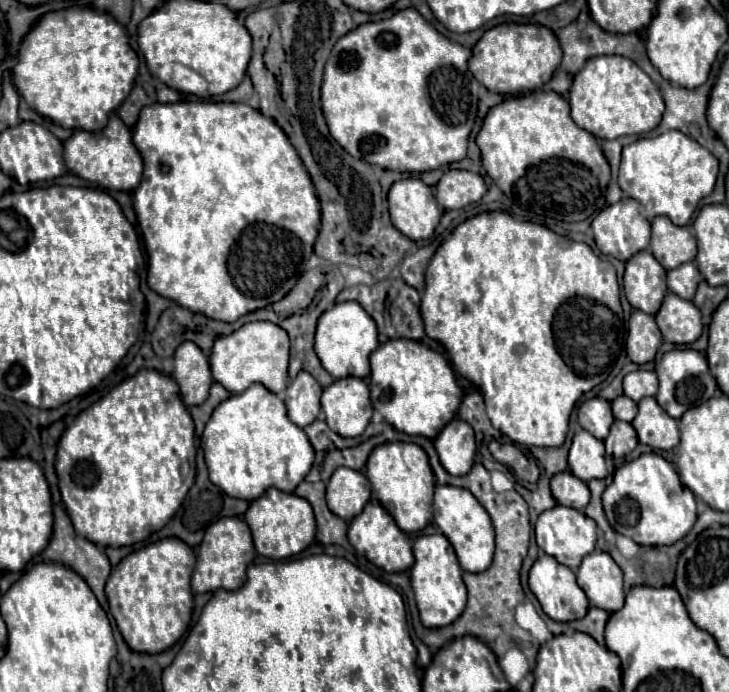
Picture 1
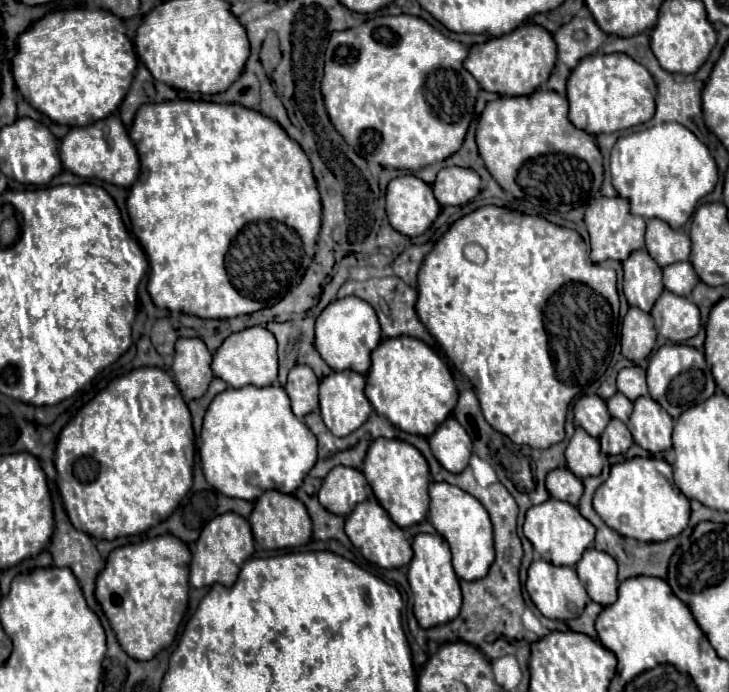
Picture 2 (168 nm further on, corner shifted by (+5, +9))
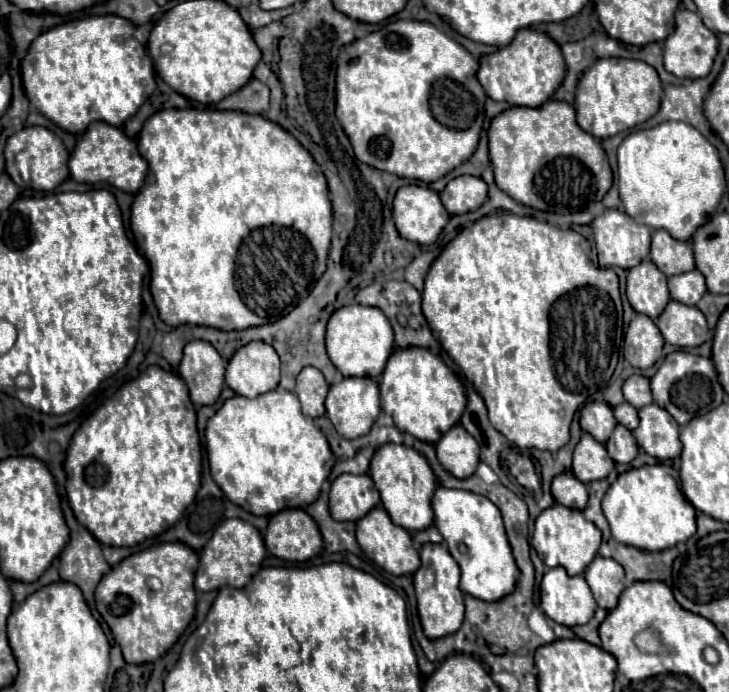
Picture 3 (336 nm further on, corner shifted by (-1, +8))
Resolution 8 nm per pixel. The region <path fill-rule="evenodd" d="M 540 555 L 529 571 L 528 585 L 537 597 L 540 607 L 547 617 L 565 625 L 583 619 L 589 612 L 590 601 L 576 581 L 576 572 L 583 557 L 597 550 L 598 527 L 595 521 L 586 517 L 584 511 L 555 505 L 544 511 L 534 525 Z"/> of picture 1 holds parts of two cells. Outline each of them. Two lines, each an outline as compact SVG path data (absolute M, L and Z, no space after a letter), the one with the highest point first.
M555 505L553 509L544 511L539 515L534 528L535 539L537 540L537 545L539 545L540 552L555 558L558 563L569 567L573 572L577 572L583 557L597 550L597 524L590 517L586 517L582 510Z
M538 555L533 567L529 571L528 585L531 591L537 597L540 607L547 617L565 625L568 622L583 619L589 612L590 601L587 595L576 581L576 572L571 571L569 567L561 565L550 555Z

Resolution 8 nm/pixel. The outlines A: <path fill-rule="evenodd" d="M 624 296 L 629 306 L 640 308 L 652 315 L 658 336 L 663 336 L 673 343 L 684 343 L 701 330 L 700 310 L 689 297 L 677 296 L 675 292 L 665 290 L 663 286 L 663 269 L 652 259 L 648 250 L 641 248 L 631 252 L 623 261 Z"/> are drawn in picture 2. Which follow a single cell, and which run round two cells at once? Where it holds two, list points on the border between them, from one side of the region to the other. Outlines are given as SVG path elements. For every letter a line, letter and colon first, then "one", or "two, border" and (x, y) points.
A: two, border (664, 288), (653, 303), (649, 313)

